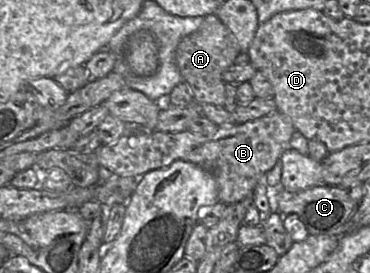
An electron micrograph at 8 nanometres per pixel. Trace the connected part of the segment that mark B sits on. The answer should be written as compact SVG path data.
M278 111L244 124L219 127L213 135L190 131L165 133L139 131L125 134L113 145L102 145L96 151L100 167L122 177L142 177L146 173L170 166L176 160L194 163L210 173L217 185L218 200L237 204L248 196L260 179L280 160L296 131L291 119Z

